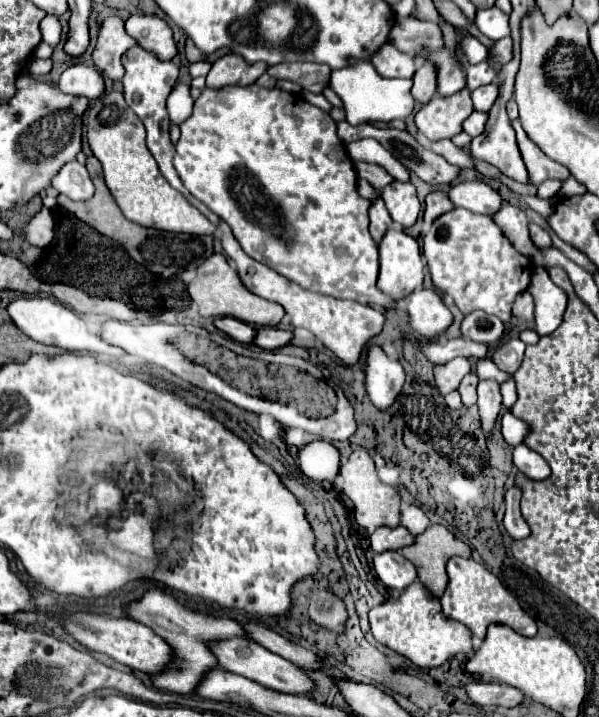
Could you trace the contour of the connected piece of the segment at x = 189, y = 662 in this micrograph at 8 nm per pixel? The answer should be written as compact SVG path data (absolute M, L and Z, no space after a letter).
M160 590L146 592L140 602L130 604L128 612L136 622L150 626L158 636L162 636L174 648L174 652L178 654L176 658L178 658L180 666L174 672L168 670L168 672L152 678L156 688L170 690L170 692L176 692L176 694L192 694L194 688L200 684L200 680L204 680L204 676L210 670L218 668L218 662L214 660L214 656L210 656L210 650L206 648L206 640L214 640L214 636L222 636L222 640L226 640L226 636L246 636L246 638L250 638L238 622L192 612L192 610L184 608L182 604L178 604L170 594L160 592Z

